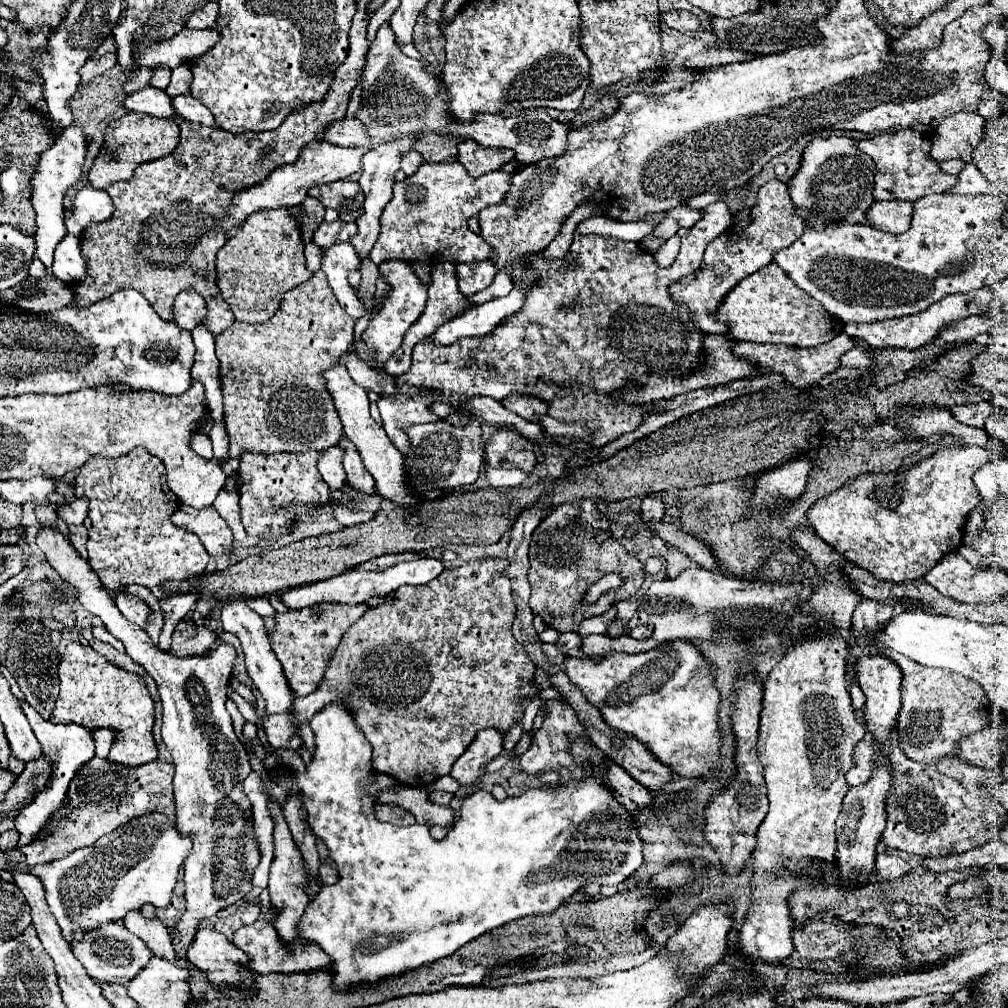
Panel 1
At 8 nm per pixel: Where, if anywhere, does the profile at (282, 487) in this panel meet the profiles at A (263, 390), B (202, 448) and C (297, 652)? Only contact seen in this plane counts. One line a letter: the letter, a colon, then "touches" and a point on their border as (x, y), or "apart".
A: touches (273, 452)
B: apart
C: apart

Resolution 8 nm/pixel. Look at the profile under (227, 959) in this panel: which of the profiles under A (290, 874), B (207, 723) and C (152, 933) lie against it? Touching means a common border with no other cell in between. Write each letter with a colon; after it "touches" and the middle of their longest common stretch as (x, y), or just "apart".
A: apart
B: touches (192, 939)
C: touches (190, 962)

